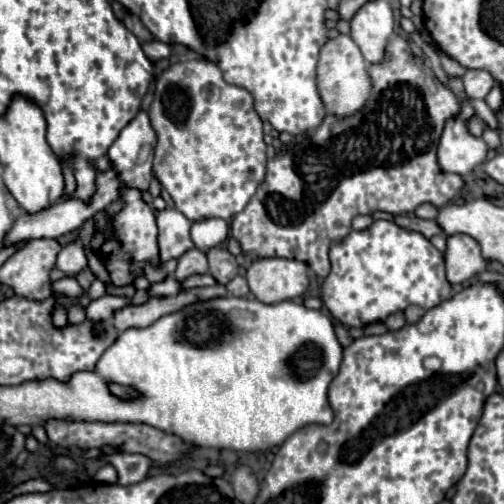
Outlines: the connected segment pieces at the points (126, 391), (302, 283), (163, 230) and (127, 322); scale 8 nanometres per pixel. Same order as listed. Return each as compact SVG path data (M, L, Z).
M108 383L108 391L122 401L134 401L134 399L142 397L134 387L126 387L126 385L120 385L120 383Z
M258 259L246 269L250 293L264 303L298 299L308 291L306 265L296 259Z
M176 209L158 211L156 225L158 225L159 257L162 263L170 259L177 259L186 251L194 248L190 239L190 221L176 213Z
M214 285L214 287L184 289L174 297L150 297L142 305L126 305L114 311L114 323L118 331L126 331L130 327L150 327L162 315L180 311L184 305L190 305L192 301L204 301L204 299L220 297L224 293L226 293L224 285Z

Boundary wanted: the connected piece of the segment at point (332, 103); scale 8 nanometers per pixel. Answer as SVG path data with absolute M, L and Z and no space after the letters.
M338 35L320 49L316 83L318 83L318 93L322 97L326 113L336 119L346 119L358 113L366 105L368 97L372 95L372 79L368 73L368 63L350 35Z

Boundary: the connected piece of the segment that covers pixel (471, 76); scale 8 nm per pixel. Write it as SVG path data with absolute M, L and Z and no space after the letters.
M466 71L462 77L464 91L470 99L484 99L488 91L496 85L488 71Z

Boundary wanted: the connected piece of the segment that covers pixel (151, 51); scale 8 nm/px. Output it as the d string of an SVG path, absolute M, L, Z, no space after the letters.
M146 41L146 43L142 45L142 49L144 49L146 57L148 57L152 63L154 63L154 61L160 61L160 59L166 59L166 57L172 55L170 45L160 43L160 41Z

